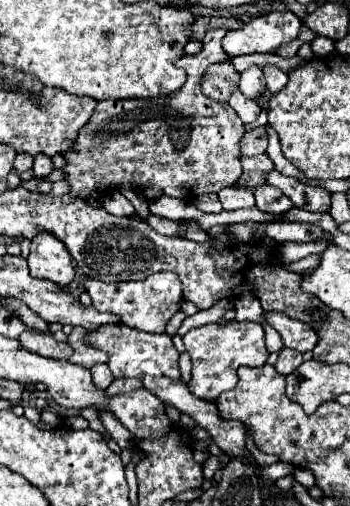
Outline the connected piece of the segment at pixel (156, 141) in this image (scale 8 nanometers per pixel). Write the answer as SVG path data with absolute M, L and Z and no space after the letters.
M210 30L202 44L202 52L194 56L182 56L176 64L182 66L188 74L186 84L170 96L152 98L152 100L100 100L96 104L96 114L88 120L88 126L80 130L72 150L64 154L64 178L70 186L70 196L86 200L94 194L106 194L110 190L132 190L144 200L158 200L160 196L186 198L188 202L196 200L202 194L216 194L222 188L234 186L242 174L238 140L244 134L244 124L240 116L220 102L212 102L202 94L202 74L214 62L224 62L228 56L222 50L222 38L226 30Z

